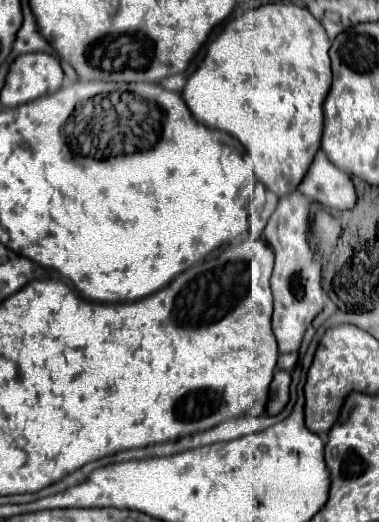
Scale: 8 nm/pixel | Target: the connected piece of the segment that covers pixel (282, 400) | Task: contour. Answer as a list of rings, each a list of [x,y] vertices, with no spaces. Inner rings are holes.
[[[276,370],[274,372],[274,380],[272,380],[272,388],[270,388],[270,400],[266,406],[266,412],[270,416],[278,414],[290,400],[290,382],[292,376],[288,370]]]

